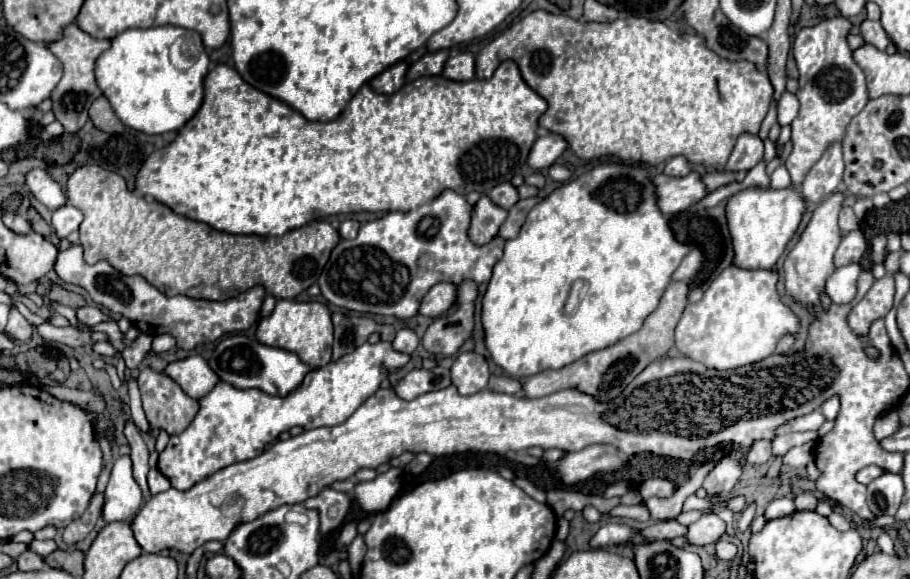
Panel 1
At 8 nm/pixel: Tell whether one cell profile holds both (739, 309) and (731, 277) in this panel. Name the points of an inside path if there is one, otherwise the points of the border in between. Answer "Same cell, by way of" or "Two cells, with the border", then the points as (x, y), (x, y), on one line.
Same cell, by way of (733, 293)

